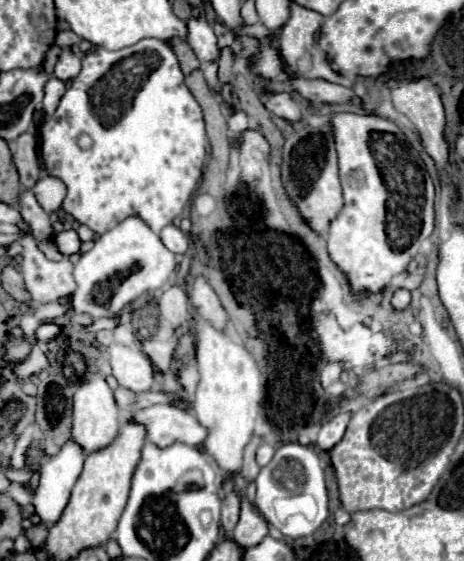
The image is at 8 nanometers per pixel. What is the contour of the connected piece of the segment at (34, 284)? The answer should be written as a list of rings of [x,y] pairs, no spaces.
[[[30,233],[20,241],[26,241],[26,261],[22,265],[22,275],[26,289],[36,303],[48,303],[62,297],[70,297],[76,289],[74,283],[74,263],[70,259],[50,261],[38,249],[38,243]]]

